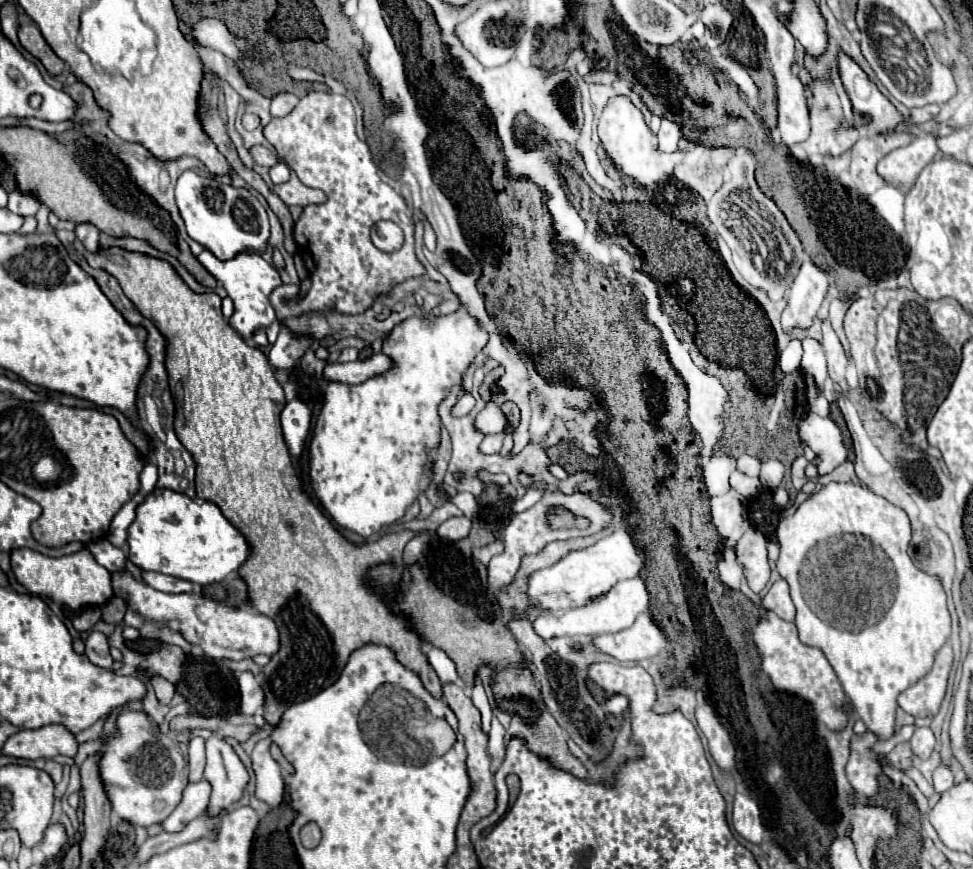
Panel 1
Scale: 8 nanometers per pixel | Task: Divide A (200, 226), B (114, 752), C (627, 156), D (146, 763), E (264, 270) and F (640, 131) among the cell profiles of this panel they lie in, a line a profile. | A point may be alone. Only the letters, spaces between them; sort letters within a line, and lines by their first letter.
A
B D
C F
E

